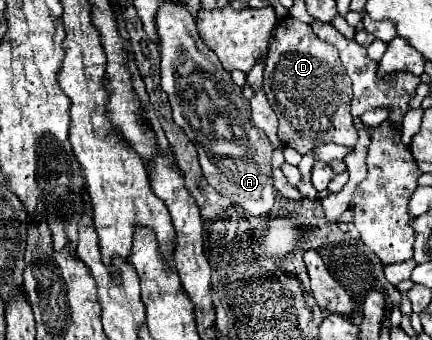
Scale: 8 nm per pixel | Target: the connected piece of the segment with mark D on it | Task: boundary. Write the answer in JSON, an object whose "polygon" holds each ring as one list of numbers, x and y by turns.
{"polygon":[[284,17,278,21,276,39,272,39,270,53,266,57,264,91,266,91,266,97,268,97,274,113,280,119,278,137,284,145,296,149,302,155,308,153,310,147,324,145,324,143,340,143,340,145,348,145,348,147,356,145,358,133,354,127,354,119,350,115,352,83,348,81,348,75,344,73,344,67,338,59,338,49,334,45,320,41,312,33,310,25,306,25,294,17]]}

